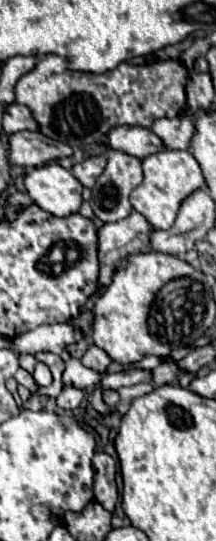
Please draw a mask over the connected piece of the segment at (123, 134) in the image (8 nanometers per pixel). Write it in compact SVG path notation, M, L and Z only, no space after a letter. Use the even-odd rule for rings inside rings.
M117 126L107 136L107 146L115 150L123 150L137 158L151 156L161 152L165 146L161 144L159 136L153 136L151 130L141 126Z

